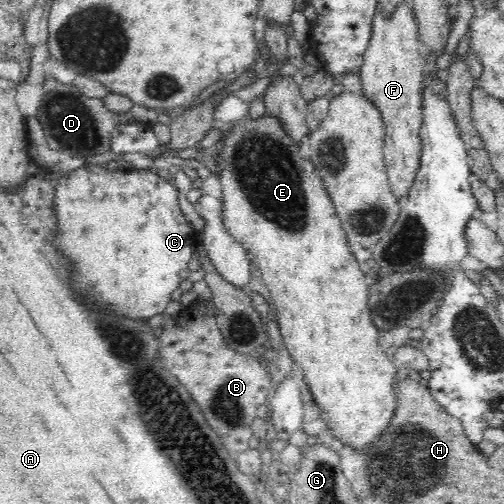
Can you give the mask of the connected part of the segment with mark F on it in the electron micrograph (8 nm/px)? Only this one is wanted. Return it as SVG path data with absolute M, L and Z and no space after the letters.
M408 2L400 3L395 14L389 18L382 14L380 8L377 10L360 78L364 98L380 111L384 123L383 155L388 182L392 194L399 202L400 198L408 196L420 168L420 82L421 73L425 70L425 57L419 53L419 25Z

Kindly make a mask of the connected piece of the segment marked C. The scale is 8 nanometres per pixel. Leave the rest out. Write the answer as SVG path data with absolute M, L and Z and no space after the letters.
M86 164L66 176L60 178L58 188L56 188L56 198L54 198L54 210L56 210L56 220L58 220L58 238L56 238L56 248L60 252L60 256L66 256L66 260L72 264L72 288L76 290L76 294L86 296L86 300L90 304L98 304L108 308L114 314L132 318L132 320L150 320L152 316L164 314L166 306L172 300L172 292L176 290L180 284L180 280L188 278L189 268L188 262L196 255L196 247L198 246L198 236L196 231L192 229L191 222L188 217L182 213L178 204L178 190L173 181L162 179L158 174L151 170L150 172L140 171L137 169L107 170L102 165Z

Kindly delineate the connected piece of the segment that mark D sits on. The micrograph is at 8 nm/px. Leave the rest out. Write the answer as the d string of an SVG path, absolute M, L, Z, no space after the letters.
M50 77L43 82L43 89L45 95L37 118L52 151L58 151L64 157L86 158L111 149L111 132L124 121L122 114L108 110L103 99L82 95L76 86L65 88Z

